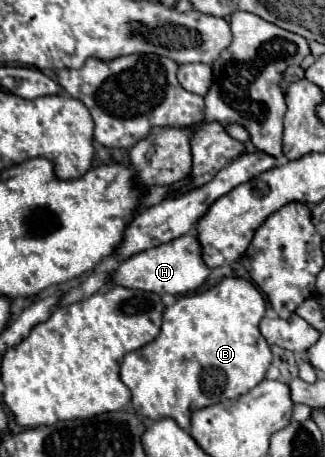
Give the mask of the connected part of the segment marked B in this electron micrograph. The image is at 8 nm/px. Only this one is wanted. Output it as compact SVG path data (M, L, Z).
M226 277L224 281L206 291L184 295L174 305L166 307L160 335L138 351L128 353L122 361L120 379L132 391L134 409L152 421L170 417L178 423L178 427L188 431L190 413L194 409L208 407L224 399L240 397L252 387L256 387L264 379L266 369L272 361L270 347L258 331L258 323L264 317L264 311L266 301L262 293L250 281L240 277Z

